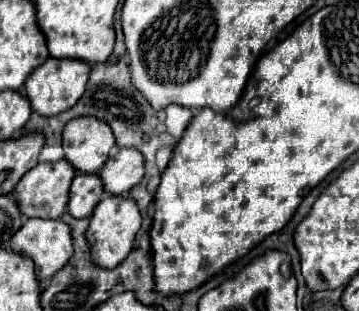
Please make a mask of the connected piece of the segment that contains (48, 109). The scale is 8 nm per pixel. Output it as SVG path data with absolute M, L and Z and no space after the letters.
M48 58L42 66L38 66L26 80L24 92L30 98L32 108L42 116L54 116L68 108L72 108L86 90L86 80L90 76L90 64L82 64L82 60L66 60L66 58Z

